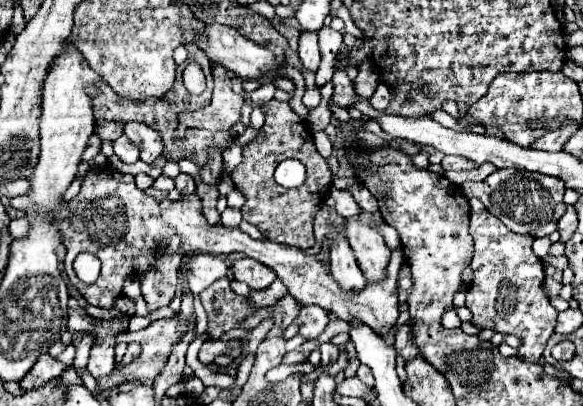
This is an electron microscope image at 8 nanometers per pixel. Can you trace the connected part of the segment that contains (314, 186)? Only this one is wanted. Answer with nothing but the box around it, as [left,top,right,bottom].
[230,100,332,250]

